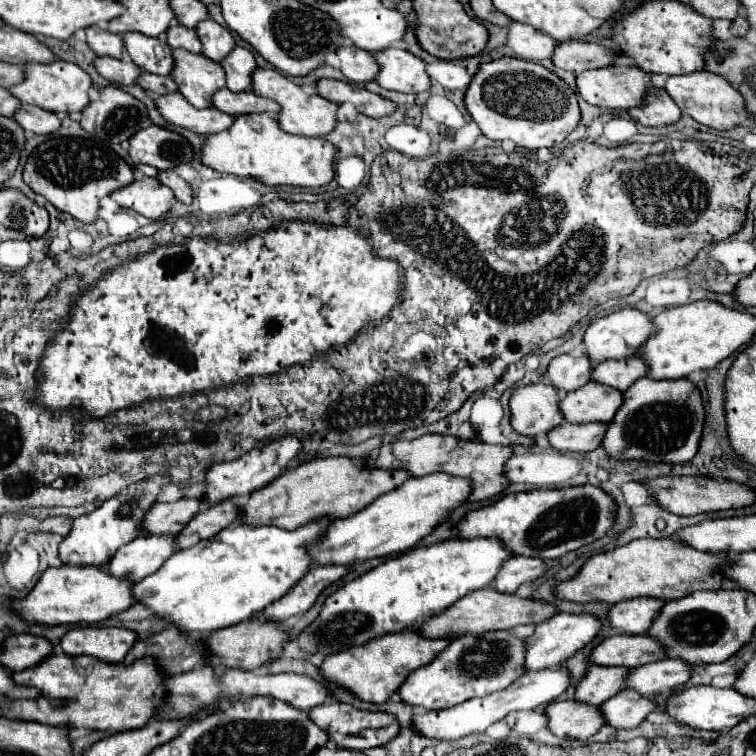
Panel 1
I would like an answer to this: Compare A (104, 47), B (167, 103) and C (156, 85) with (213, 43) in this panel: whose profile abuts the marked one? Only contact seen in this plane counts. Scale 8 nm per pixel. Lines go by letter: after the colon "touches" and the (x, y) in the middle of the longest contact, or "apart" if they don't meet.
A: apart
B: apart
C: apart

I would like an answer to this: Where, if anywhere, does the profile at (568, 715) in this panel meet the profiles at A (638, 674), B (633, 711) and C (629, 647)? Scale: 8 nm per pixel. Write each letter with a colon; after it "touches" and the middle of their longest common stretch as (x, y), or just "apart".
A: apart
B: touches (602, 715)
C: apart

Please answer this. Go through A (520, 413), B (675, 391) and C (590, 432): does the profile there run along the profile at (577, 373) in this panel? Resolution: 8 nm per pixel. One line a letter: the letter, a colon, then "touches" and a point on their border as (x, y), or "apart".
A: touches (550, 384)
B: apart
C: apart

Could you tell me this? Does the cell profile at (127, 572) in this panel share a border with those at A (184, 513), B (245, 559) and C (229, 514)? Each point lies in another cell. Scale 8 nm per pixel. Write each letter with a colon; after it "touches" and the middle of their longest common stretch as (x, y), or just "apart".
A: touches (157, 534)
B: touches (157, 570)
C: touches (174, 543)

